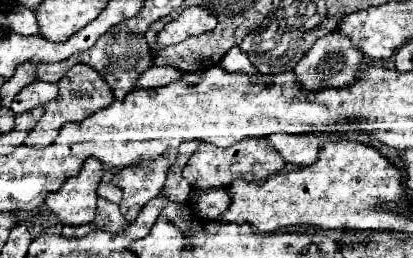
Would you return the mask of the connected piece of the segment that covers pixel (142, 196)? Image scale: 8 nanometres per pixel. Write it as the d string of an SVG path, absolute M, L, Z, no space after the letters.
M170 148L167 154L151 160L149 166L135 164L119 170L113 176L113 184L123 192L123 200L119 202L119 208L127 220L135 220L137 212L141 212L141 208L149 200L161 194L167 170L171 168L171 164L175 163L177 155L178 150Z

